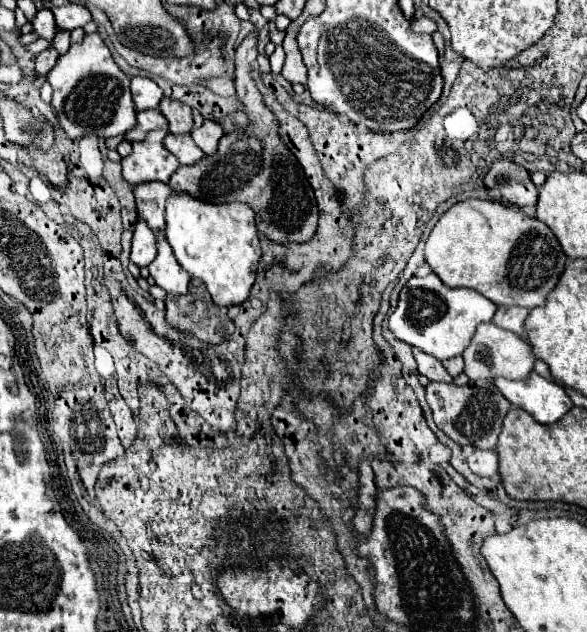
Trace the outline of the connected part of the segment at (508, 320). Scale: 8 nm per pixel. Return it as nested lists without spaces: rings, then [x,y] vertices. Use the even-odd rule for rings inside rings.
[[[498,306],[492,322],[498,324],[504,330],[510,330],[514,334],[526,336],[524,332],[524,320],[528,316],[528,308],[514,308],[514,306]]]

